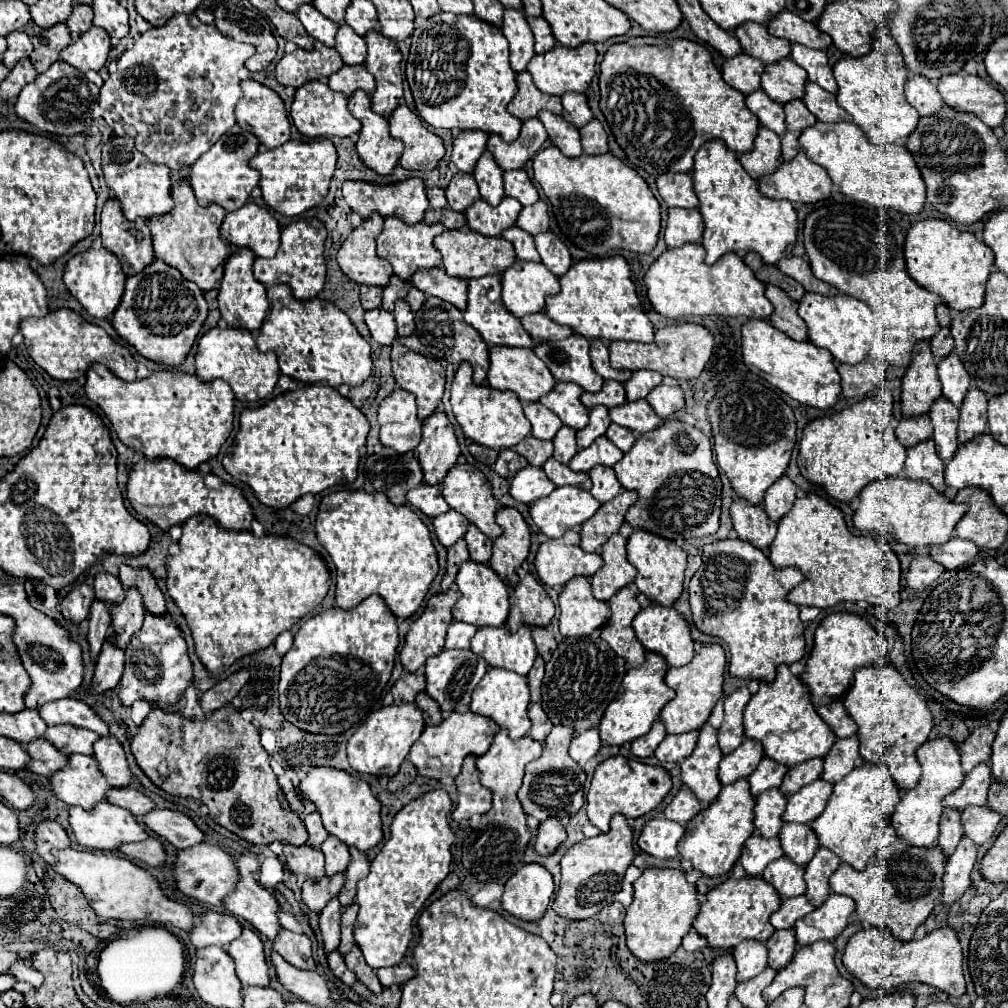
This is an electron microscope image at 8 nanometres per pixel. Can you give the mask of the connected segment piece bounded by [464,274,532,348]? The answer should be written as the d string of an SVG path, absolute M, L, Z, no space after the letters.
M490 274L482 278L474 278L468 282L468 306L464 310L464 320L480 332L484 342L488 346L522 346L530 348L532 346L532 336L524 330L522 322L512 316L512 312L502 306L500 298L500 274Z

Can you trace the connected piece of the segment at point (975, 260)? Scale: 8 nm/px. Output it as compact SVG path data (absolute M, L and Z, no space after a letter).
M928 218L916 222L904 242L906 270L926 290L938 294L952 310L980 308L984 304L986 282L994 264L994 254L972 232L956 228L948 220Z

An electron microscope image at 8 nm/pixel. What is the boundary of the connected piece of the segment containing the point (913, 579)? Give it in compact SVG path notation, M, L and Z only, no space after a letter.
M926 554L916 556L908 570L908 586L912 590L924 590L924 588L932 586L940 578L942 572L944 572L944 566L934 562L930 556L926 556Z

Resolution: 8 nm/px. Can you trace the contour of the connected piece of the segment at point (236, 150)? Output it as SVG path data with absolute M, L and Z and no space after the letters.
M236 124L226 134L222 134L220 140L206 154L202 154L194 162L190 170L190 186L194 188L200 206L208 206L214 202L226 208L226 212L232 212L248 202L252 188L260 182L260 172L248 164L250 158L258 152L258 146L258 138Z

